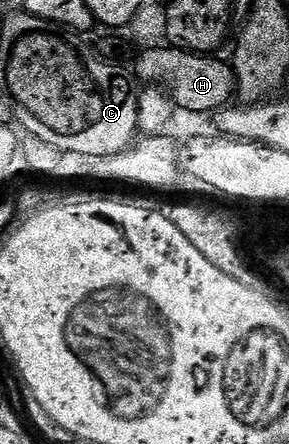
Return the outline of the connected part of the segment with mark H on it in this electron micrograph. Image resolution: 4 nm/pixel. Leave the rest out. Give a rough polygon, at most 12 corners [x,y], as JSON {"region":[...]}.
{"region":[[142,49],[136,77],[178,111],[212,116],[234,101],[226,59]]}

